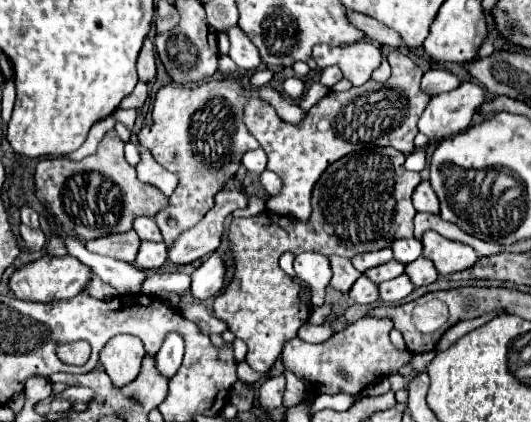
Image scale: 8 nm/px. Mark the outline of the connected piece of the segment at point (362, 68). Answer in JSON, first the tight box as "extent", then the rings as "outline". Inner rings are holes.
{"extent":[313,42,381,86],"outline":[[[355,42],[333,48],[329,44],[313,46],[313,60],[319,68],[337,66],[353,86],[363,86],[371,72],[381,64],[381,50],[371,42]]]}

